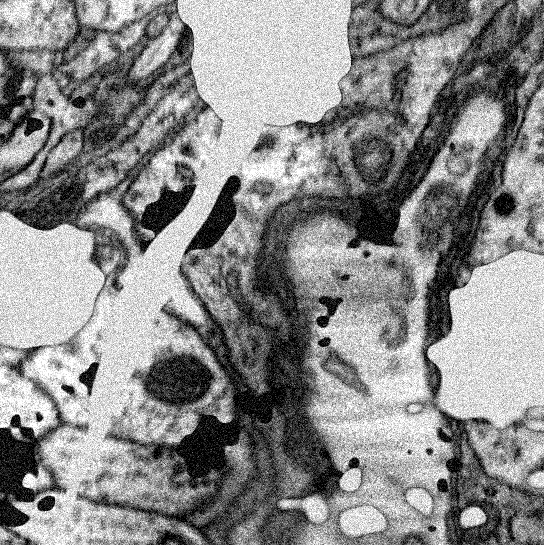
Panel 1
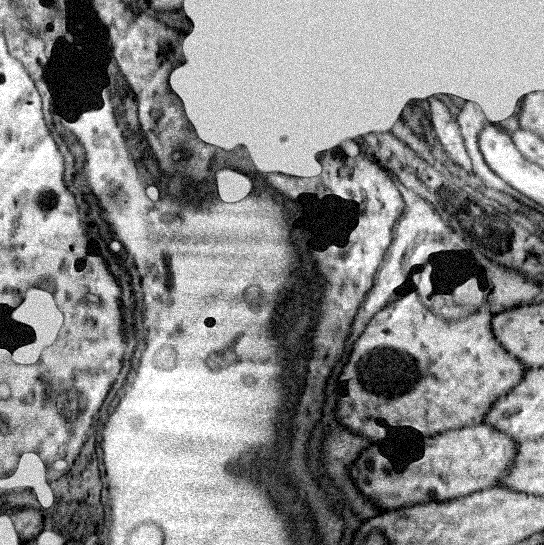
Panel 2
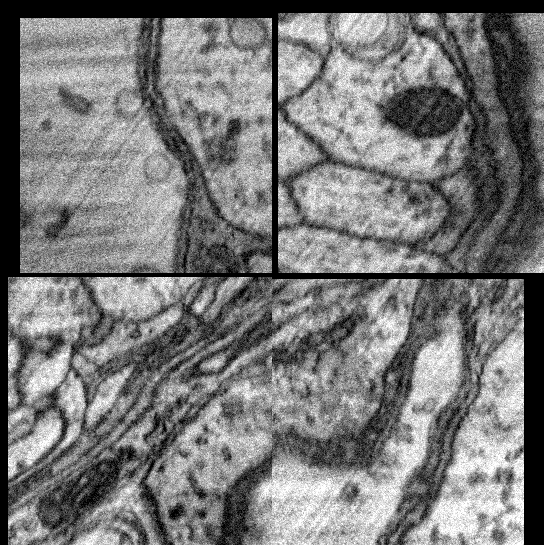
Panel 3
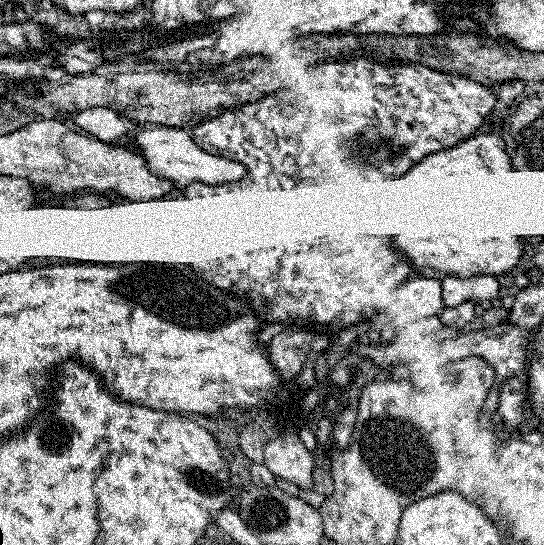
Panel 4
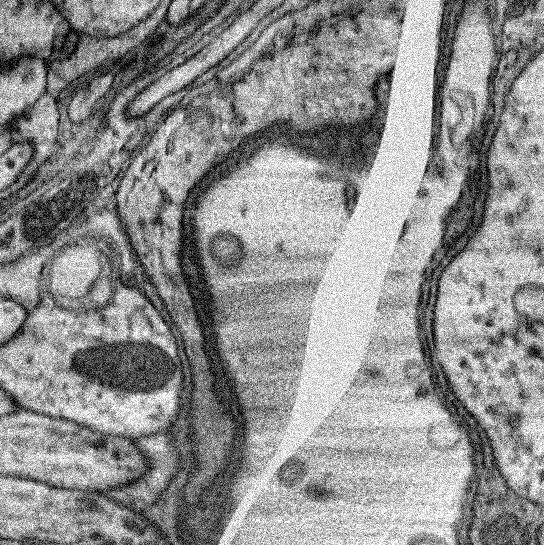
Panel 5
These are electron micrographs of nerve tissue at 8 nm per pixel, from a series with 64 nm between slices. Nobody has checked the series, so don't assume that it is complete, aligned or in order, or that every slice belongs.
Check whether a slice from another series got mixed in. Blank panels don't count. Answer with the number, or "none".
4

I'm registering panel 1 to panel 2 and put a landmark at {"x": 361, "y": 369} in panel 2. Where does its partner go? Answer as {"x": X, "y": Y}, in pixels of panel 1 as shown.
{"x": 203, "y": 377}

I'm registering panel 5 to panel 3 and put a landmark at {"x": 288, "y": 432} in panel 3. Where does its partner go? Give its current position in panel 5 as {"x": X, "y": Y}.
{"x": 279, "y": 142}

